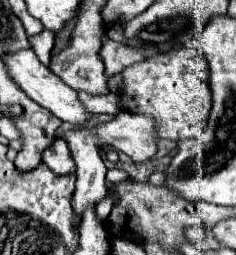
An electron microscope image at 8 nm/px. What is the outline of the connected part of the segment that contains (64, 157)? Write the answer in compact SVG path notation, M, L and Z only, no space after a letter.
M62 140L62 142L54 142L52 148L48 148L44 152L44 164L58 176L64 176L64 174L74 174L76 172L76 164L74 164L74 158L70 154L70 148L68 144Z

